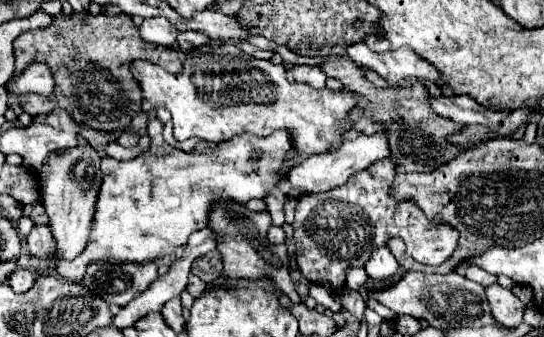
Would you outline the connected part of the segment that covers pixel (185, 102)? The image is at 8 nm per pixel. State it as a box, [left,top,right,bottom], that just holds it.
[132,42,360,168]

